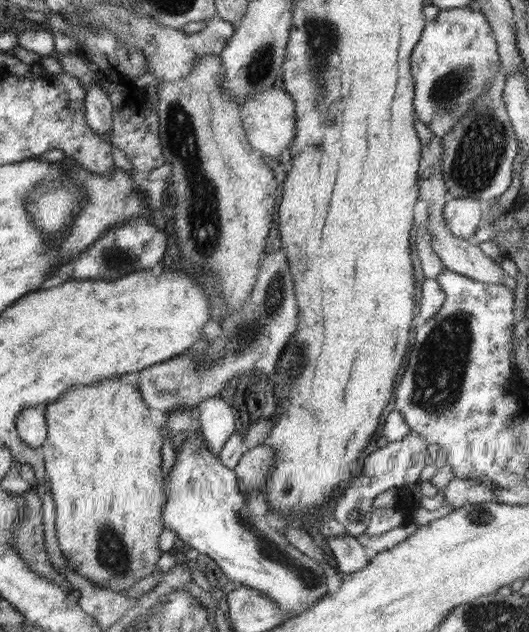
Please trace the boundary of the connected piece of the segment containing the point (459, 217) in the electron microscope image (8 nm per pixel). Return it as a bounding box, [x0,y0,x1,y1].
[442,197,482,241]

